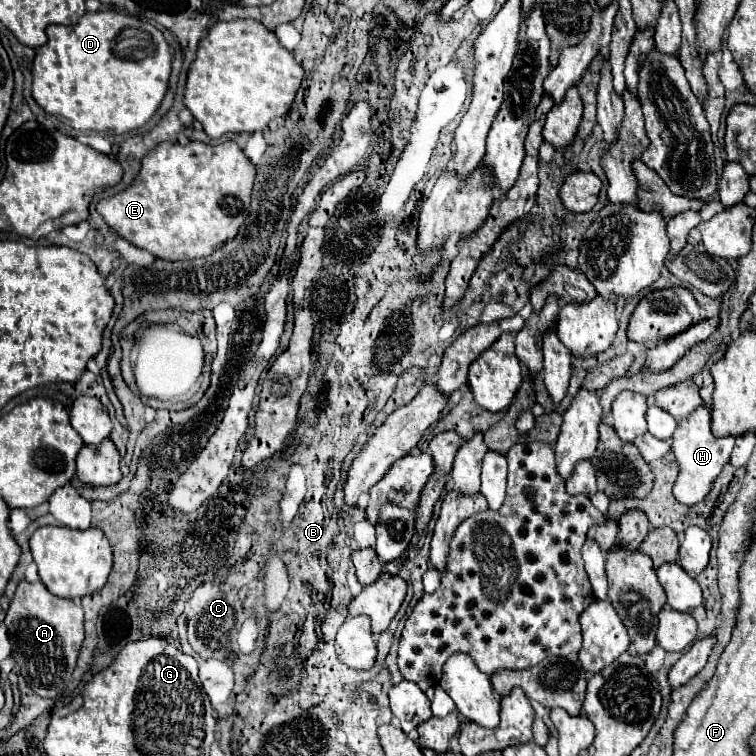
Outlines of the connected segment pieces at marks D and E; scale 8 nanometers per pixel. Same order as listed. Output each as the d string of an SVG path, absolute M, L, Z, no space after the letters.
M117 11L85 13L77 25L49 25L47 43L33 59L31 93L39 107L77 131L121 135L147 123L159 109L171 75L163 33Z
M165 141L141 159L139 175L127 189L97 203L97 213L119 237L127 239L139 249L149 251L159 259L199 259L211 255L221 243L237 235L237 229L243 225L245 215L249 213L253 179L255 165L233 141L225 141L221 145L207 145L201 141L189 141L187 145L179 145Z

